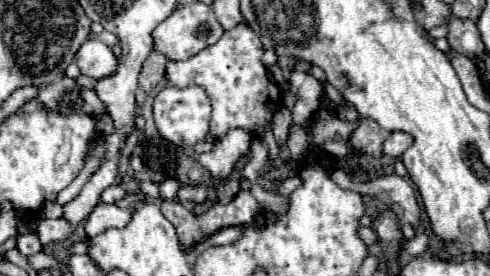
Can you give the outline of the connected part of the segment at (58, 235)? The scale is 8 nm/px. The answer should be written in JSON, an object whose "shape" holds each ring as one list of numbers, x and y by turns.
{"shape":[[60,217,60,219,40,219,38,221,38,235,40,235,40,241,42,241,44,247,52,241,66,241,76,229,78,229,78,225,64,221,64,217]]}

